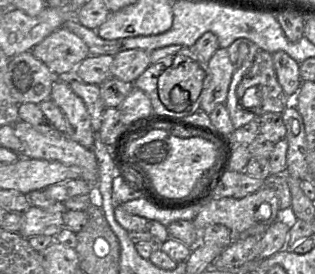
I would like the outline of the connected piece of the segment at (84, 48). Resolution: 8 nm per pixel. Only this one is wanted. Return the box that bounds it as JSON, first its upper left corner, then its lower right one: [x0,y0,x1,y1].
[31,27,90,77]

